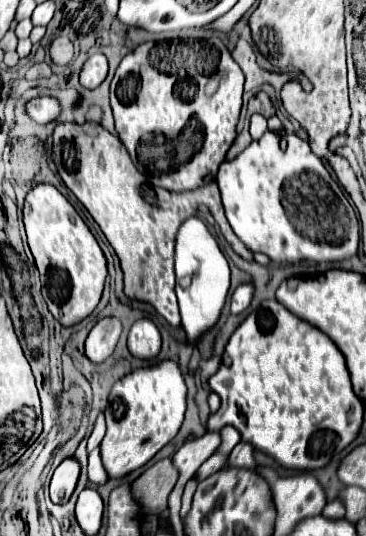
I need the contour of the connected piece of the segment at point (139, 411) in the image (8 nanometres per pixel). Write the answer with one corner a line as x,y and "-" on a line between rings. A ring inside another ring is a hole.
161,360
155,366
137,368
113,384
105,408
107,432
101,442
101,458
109,478
123,478
141,468
177,436
187,408
185,398
185,376
173,360

